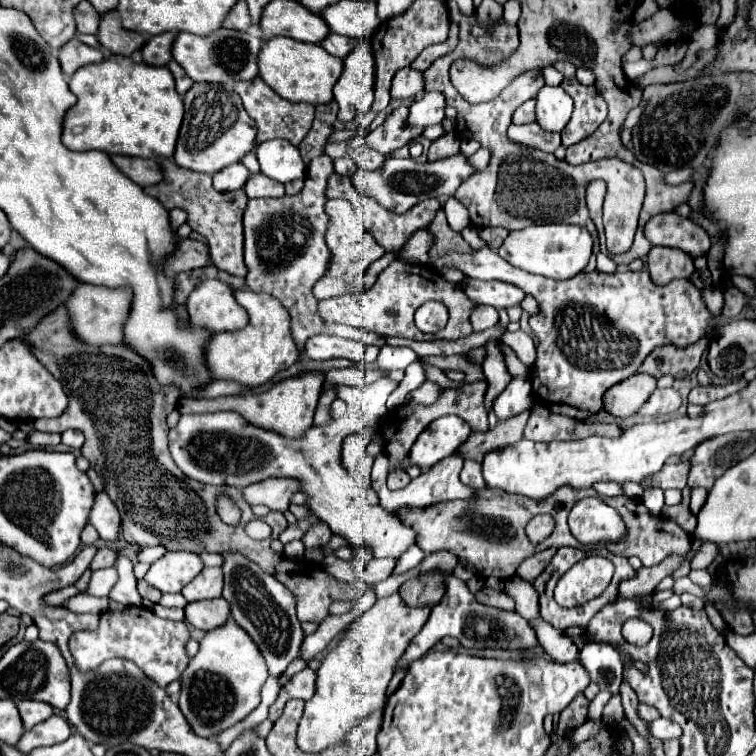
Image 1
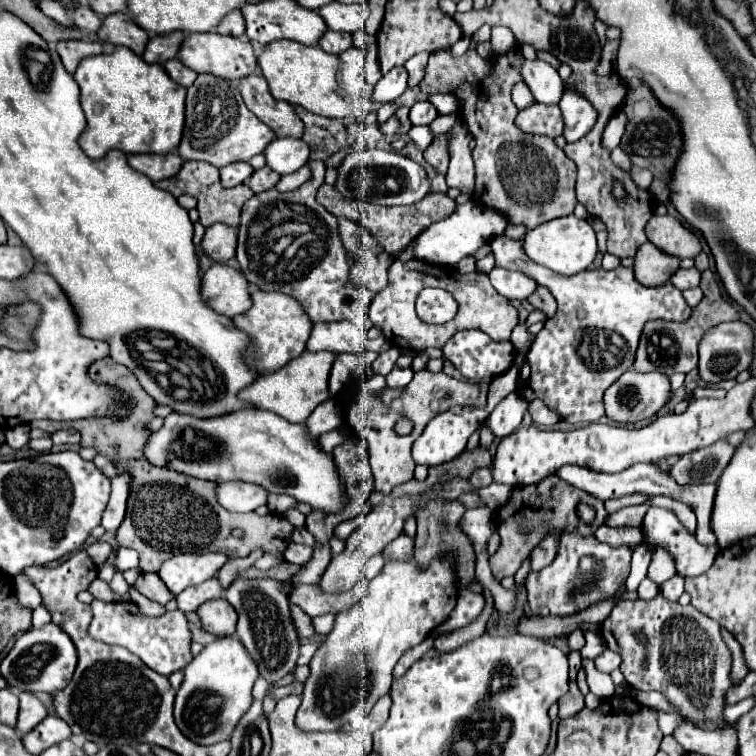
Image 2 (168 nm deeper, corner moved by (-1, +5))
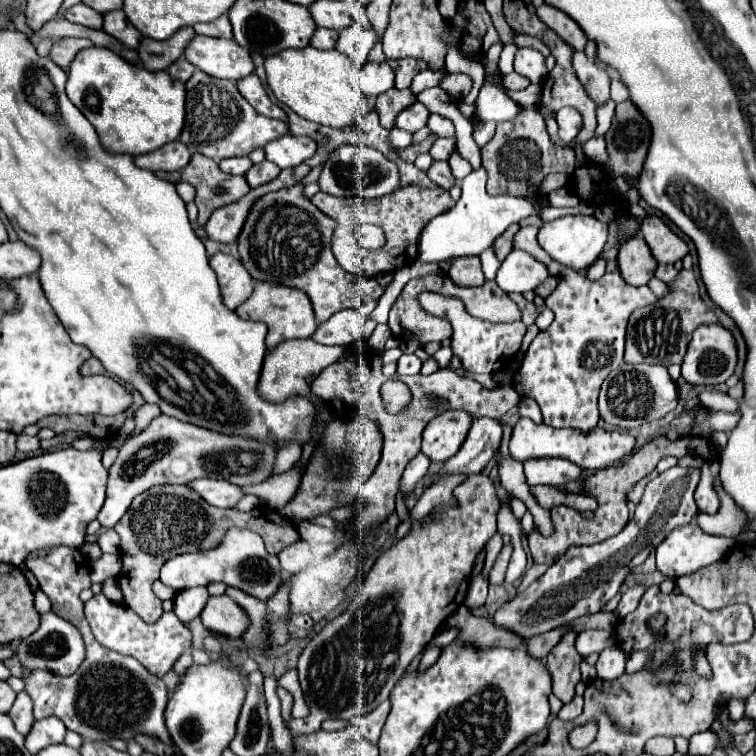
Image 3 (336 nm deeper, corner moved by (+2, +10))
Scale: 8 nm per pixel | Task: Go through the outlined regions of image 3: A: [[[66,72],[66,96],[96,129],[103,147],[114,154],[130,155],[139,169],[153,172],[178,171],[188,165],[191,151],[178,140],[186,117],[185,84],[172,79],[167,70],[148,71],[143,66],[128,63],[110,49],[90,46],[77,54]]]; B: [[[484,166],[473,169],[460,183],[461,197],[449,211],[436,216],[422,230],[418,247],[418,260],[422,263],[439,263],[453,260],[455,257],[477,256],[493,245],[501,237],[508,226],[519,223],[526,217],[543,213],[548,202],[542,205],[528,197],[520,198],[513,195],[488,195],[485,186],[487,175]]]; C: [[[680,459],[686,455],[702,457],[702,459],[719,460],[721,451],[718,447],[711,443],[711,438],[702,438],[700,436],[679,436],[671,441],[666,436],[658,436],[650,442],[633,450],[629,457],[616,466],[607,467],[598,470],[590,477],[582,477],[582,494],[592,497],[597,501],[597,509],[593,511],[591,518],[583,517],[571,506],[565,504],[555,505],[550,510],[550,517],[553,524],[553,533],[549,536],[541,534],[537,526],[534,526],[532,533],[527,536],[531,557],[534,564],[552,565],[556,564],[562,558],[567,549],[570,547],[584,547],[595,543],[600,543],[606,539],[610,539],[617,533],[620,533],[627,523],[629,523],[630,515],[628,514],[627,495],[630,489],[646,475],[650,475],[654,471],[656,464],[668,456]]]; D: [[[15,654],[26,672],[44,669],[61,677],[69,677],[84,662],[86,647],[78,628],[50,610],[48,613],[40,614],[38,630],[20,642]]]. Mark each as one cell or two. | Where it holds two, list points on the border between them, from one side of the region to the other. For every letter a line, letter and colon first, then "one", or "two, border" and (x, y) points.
A: two, border (177, 139), (155, 149), (133, 157)
B: one
C: one
D: one

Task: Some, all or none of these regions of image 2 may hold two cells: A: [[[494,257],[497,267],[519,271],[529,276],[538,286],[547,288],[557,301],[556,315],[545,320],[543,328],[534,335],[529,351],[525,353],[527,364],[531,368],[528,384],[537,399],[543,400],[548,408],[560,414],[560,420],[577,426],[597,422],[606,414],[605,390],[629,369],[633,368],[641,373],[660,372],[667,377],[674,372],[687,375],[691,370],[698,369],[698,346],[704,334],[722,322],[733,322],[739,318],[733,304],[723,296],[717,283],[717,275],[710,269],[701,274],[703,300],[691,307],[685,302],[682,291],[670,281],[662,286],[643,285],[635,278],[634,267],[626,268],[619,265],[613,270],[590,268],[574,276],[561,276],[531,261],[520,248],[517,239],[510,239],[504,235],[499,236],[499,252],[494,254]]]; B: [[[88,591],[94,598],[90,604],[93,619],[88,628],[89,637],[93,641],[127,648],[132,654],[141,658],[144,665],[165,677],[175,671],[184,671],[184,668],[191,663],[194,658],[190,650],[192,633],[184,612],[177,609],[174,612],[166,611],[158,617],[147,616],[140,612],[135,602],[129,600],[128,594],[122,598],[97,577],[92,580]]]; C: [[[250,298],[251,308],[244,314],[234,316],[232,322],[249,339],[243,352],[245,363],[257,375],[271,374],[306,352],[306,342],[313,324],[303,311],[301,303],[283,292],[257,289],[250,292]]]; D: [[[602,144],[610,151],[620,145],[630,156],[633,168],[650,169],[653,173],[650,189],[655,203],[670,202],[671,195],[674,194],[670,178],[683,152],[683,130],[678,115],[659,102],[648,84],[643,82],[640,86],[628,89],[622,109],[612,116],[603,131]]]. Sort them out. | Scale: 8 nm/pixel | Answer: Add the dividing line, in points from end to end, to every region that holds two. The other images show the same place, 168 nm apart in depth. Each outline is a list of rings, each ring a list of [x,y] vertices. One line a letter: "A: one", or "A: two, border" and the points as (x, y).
A: two, border (692, 307), (690, 316), (684, 321), (653, 319), (644, 325), (635, 351), (633, 367)
B: two, border (94, 599), (101, 599), (103, 601), (116, 601), (121, 598), (124, 600), (128, 599)
C: one
D: two, border (622, 108), (627, 122), (619, 142), (620, 144)

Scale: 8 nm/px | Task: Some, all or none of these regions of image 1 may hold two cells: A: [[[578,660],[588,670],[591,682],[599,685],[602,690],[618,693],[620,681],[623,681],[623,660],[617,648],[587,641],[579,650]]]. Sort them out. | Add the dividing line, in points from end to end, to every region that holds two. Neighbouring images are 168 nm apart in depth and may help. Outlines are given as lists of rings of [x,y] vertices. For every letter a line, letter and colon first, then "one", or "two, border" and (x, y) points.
A: one

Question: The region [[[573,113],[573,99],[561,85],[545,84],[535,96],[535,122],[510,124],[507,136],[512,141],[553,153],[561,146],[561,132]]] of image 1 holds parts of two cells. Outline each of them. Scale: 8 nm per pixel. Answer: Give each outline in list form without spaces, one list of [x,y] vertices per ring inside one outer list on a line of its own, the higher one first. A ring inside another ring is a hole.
[[[545,84],[535,96],[535,122],[551,132],[563,132],[573,113],[573,99],[561,85]]]
[[[536,122],[524,125],[510,124],[507,136],[514,142],[546,153],[554,154],[557,147],[561,146],[561,132],[546,131]]]

